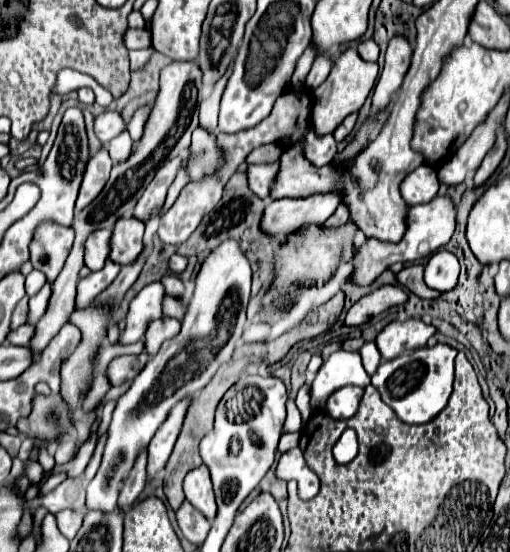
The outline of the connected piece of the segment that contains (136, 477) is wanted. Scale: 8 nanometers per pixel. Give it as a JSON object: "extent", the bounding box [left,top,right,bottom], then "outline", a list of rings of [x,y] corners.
{"extent":[119,450,147,510],"outline":[[[141,450],[135,458],[135,468],[131,468],[121,492],[119,492],[119,506],[123,510],[131,508],[131,504],[137,500],[141,490],[145,488],[147,482],[147,450]]]}

